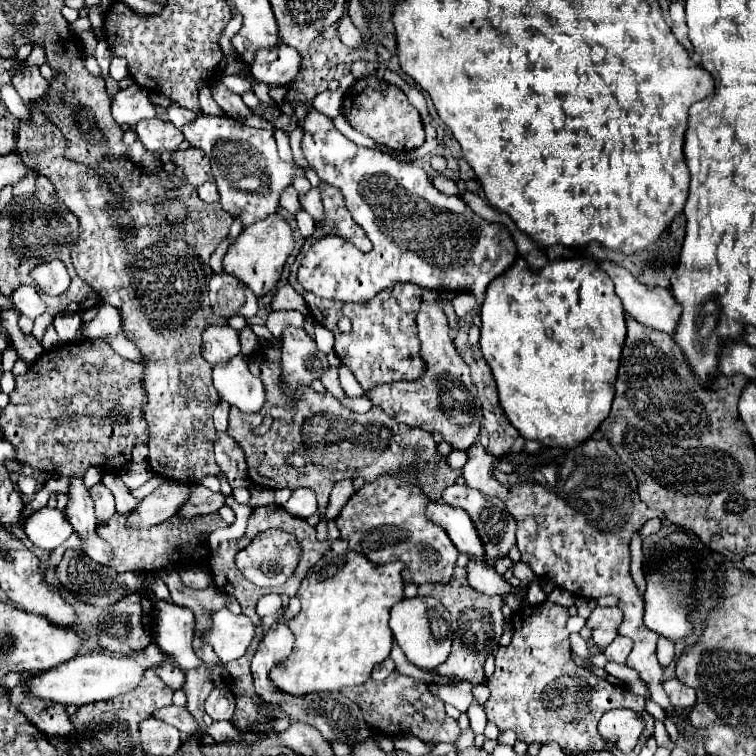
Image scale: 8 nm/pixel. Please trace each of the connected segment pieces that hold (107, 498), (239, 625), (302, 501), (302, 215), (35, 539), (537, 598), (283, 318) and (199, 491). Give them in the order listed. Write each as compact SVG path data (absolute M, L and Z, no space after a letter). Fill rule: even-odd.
M97 484L91 490L91 498L95 502L95 514L99 524L107 524L107 520L115 514L115 502L113 502L113 494L103 486Z
M227 608L215 612L211 616L211 626L201 634L203 642L213 646L223 664L241 658L247 646L251 644L253 636L255 628L251 620L245 614L235 616Z
M299 488L299 490L293 490L291 498L287 500L285 504L285 510L289 514L295 514L299 518L309 518L317 512L317 498L315 498L315 492L311 488Z
M299 210L299 212L295 214L295 220L297 220L297 226L299 226L301 234L303 234L305 238L309 238L309 236L313 234L313 230L315 230L315 220L313 220L305 210Z
M43 506L23 522L23 532L33 546L53 552L73 534L73 528L61 510Z
M538 581L531 583L527 590L527 601L530 606L538 606L547 601L548 594L543 591Z
M282 310L271 312L267 318L266 326L271 333L276 333L276 337L281 337L285 327L292 325L295 327L304 326L305 317L295 310Z
M193 484L191 496L185 502L185 506L181 508L179 516L193 518L197 514L213 514L213 512L219 512L221 506L225 506L225 496L221 492L211 492L209 488L205 488L201 484Z

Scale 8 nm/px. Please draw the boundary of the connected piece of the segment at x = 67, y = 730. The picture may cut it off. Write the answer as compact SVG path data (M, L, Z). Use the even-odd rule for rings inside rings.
M19 684L17 688L11 690L11 702L19 706L19 710L31 718L31 722L47 736L69 736L73 732L73 722L71 716L67 714L63 704L47 702L41 698L35 698L27 686Z

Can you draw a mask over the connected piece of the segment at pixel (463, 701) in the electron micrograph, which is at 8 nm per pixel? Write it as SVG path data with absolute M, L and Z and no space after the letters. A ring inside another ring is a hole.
M461 680L455 686L443 686L443 684L435 684L435 682L429 684L431 694L435 694L439 700L443 700L447 704L453 704L459 712L467 712L467 708L471 706L471 702L473 702L471 688L473 688L473 684L467 680Z

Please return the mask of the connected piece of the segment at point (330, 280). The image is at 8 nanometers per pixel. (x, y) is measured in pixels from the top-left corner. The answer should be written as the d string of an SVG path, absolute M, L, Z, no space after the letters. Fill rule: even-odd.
M309 106L307 114L299 120L299 126L303 128L301 148L309 166L317 172L317 176L323 182L341 190L353 220L365 230L367 238L373 242L373 250L369 254L363 254L339 236L327 235L320 238L305 252L305 258L297 272L297 282L307 292L313 292L315 296L327 300L367 302L377 292L393 288L397 282L413 282L421 288L439 292L467 292L473 294L481 304L489 282L501 276L513 264L515 252L509 230L503 224L487 222L481 216L477 216L459 196L441 194L431 184L423 168L399 162L375 148L357 146L333 126L333 120L329 116L317 112L313 106Z

